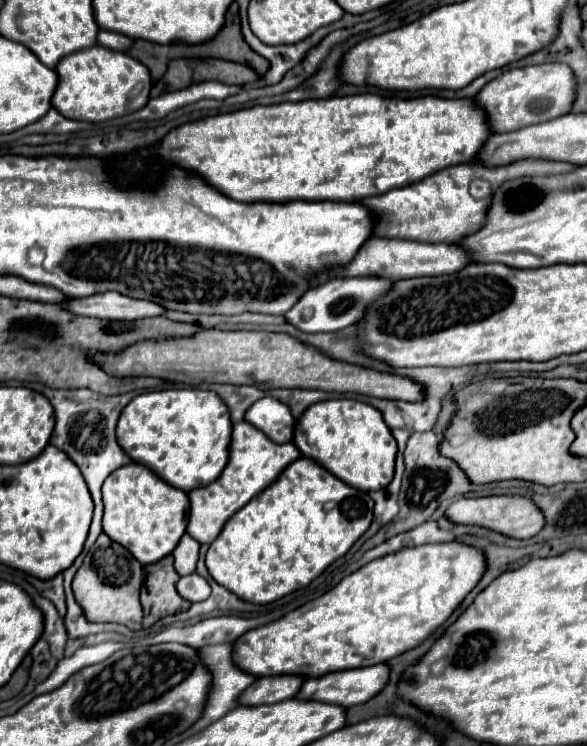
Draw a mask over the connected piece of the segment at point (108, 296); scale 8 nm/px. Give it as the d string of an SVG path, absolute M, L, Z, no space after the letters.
M103 292L89 298L71 298L69 302L65 302L63 308L79 316L95 316L101 320L129 320L129 322L165 314L165 308L157 306L155 302L133 300L119 292Z

